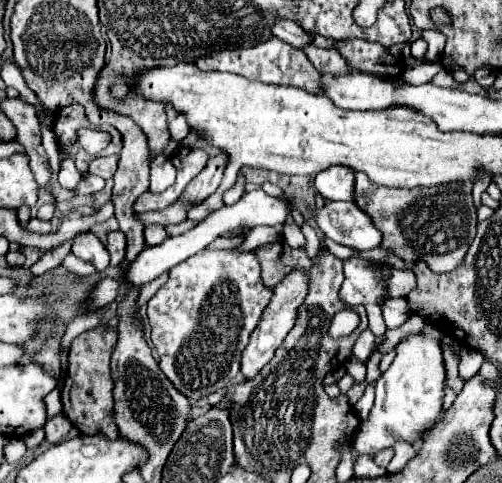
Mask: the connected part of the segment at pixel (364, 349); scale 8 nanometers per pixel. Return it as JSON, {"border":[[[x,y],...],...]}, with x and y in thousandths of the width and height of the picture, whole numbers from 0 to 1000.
{"border":[[[735,679],[723,683],[719,696],[711,700],[707,716],[703,716],[703,733],[707,733],[719,749],[731,749],[731,741],[735,741],[739,729],[743,729],[743,708],[747,708],[743,687],[735,687]]]}

